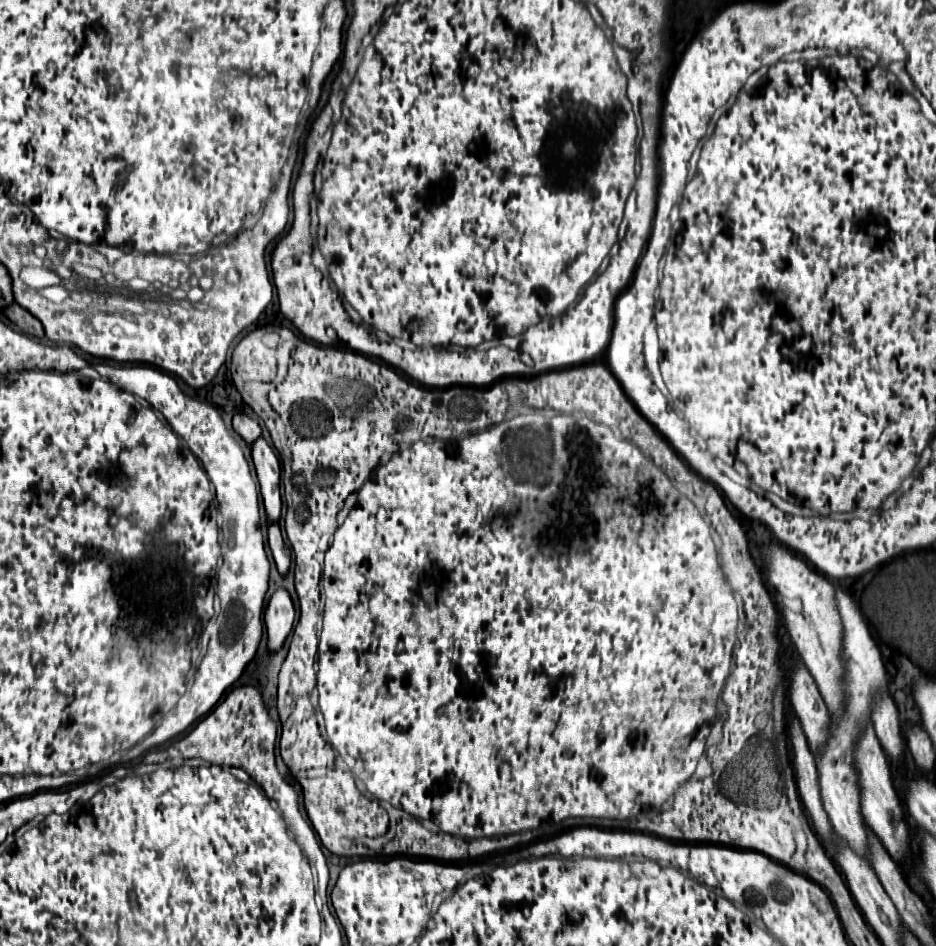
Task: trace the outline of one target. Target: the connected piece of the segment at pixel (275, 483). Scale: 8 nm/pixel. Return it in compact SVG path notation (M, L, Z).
M262 435L252 443L252 461L256 467L268 519L280 519L280 461Z

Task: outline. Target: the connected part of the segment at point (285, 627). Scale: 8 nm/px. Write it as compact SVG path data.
M280 587L274 591L274 595L268 601L268 607L264 611L264 621L266 621L266 629L268 629L268 647L270 651L276 651L286 635L292 629L294 623L294 603L290 599L290 593Z

